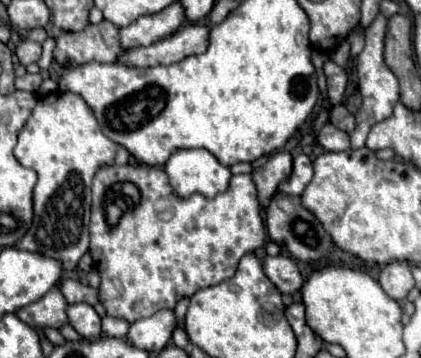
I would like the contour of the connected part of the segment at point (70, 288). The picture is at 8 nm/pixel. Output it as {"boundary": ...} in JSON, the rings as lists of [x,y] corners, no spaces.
{"boundary":[[[61,279],[59,281],[59,291],[63,293],[63,297],[67,299],[67,303],[89,303],[89,305],[95,305],[99,299],[97,299],[97,289],[89,287],[89,285],[83,285],[79,281],[73,281],[73,279]]]}

